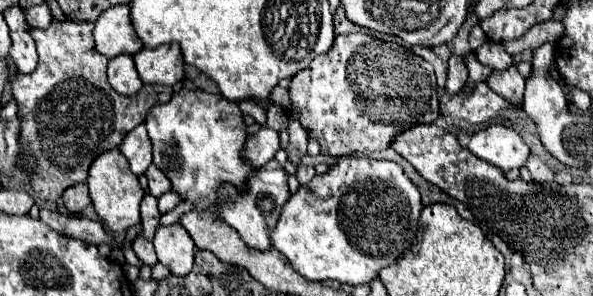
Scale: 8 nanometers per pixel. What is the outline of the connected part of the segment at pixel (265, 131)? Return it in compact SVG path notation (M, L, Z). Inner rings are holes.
M263 127L259 133L247 137L245 159L253 167L263 167L279 151L279 131Z

